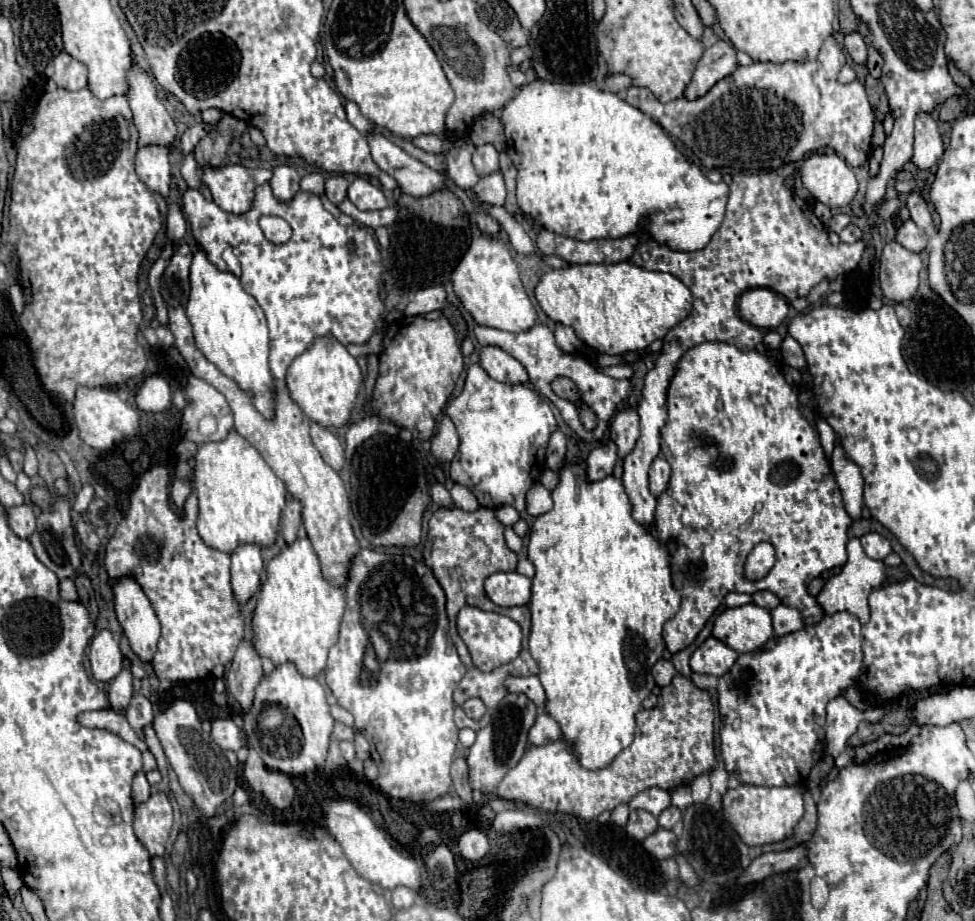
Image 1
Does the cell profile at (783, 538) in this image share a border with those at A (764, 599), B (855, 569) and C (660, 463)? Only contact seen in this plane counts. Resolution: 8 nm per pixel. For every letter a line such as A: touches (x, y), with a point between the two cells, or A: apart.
A: touches (771, 592)
B: touches (846, 552)
C: touches (671, 473)

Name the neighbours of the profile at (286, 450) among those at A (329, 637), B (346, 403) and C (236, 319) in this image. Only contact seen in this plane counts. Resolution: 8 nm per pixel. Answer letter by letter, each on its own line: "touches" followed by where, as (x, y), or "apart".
A: touches (320, 562)
B: touches (296, 402)
C: touches (229, 376)

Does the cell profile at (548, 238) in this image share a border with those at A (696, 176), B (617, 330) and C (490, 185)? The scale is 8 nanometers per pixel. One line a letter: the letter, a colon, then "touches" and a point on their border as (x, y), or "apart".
A: touches (586, 241)
B: touches (598, 263)
C: apart

